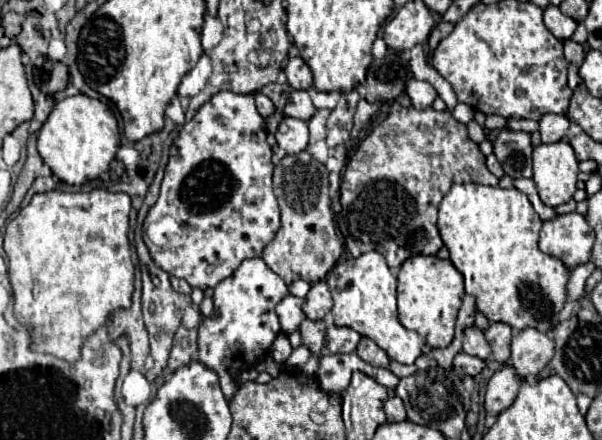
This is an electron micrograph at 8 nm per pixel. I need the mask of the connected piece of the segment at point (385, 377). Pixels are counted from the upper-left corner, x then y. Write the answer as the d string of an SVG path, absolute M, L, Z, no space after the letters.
M357 354L321 356L319 358L319 368L315 372L315 378L319 382L319 388L325 394L333 396L333 394L341 394L349 386L349 378L351 378L351 374L355 370L371 376L373 380L377 380L379 384L383 384L389 390L393 390L395 382L399 382L399 378L391 370L375 368L375 366L363 362Z

